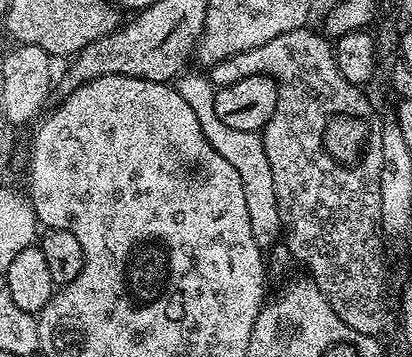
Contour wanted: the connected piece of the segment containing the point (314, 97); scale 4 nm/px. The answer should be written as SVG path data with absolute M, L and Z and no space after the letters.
M301 27L289 33L278 35L274 39L270 39L270 43L262 43L262 47L242 51L230 59L220 61L212 68L216 70L216 77L234 77L241 81L247 77L263 75L275 80L276 90L278 91L276 110L267 125L264 126L262 136L266 159L269 160L270 172L273 175L274 194L277 195L278 215L283 229L282 237L284 241L285 239L288 240L286 248L293 262L295 260L301 261L308 268L307 276L319 287L322 295L326 295L330 307L334 307L334 315L338 315L338 319L342 319L342 323L349 325L353 334L361 337L379 338L380 333L386 332L392 325L392 313L388 310L387 303L384 302L384 296L388 293L388 265L384 262L384 241L386 241L386 237L382 232L382 202L379 186L383 165L383 124L381 118L376 118L376 109L368 102L368 97L364 94L365 90L359 85L350 83L346 79L346 75L342 75L342 71L336 62L333 42L323 32L311 33L308 27Z

